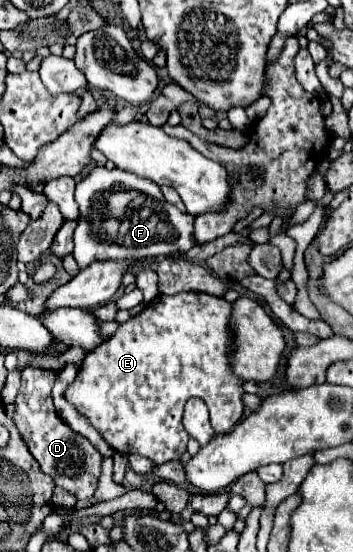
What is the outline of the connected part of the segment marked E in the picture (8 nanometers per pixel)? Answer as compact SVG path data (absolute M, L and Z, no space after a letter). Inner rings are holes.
M183 292L183 294L177 294L177 296L157 296L155 300L149 302L149 306L145 306L145 310L133 318L129 318L127 322L123 322L117 332L105 340L103 344L99 344L95 350L87 352L83 364L81 364L81 370L75 378L75 382L69 386L67 390L67 402L73 404L77 408L77 412L81 416L85 416L91 426L105 438L105 442L115 450L115 452L121 452L121 454L141 454L141 456L147 456L151 458L155 464L163 464L163 462L171 462L171 460L179 460L181 454L187 450L187 432L183 428L183 406L189 398L197 396L201 398L205 404L209 404L209 414L211 414L211 426L215 430L215 434L225 434L229 432L243 416L243 400L241 396L245 394L243 388L241 388L241 380L233 376L233 372L229 370L229 360L227 360L227 344L229 344L229 330L227 330L227 320L229 320L229 314L231 314L231 304L223 298L217 298L217 296L211 296L211 294L203 294L203 292Z

